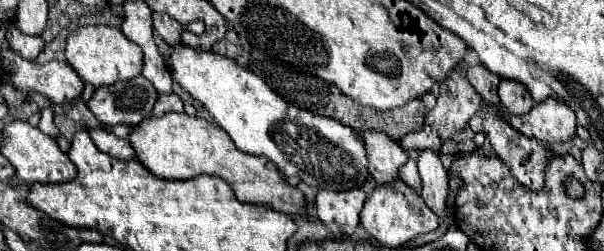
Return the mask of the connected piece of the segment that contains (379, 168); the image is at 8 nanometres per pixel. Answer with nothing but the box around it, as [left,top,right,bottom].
[361,132,407,184]

